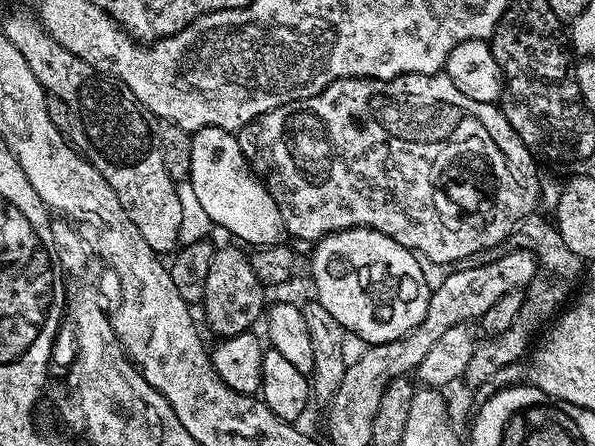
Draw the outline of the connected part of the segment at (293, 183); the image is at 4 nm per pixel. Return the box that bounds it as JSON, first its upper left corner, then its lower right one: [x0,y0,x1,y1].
[236,73,539,265]

